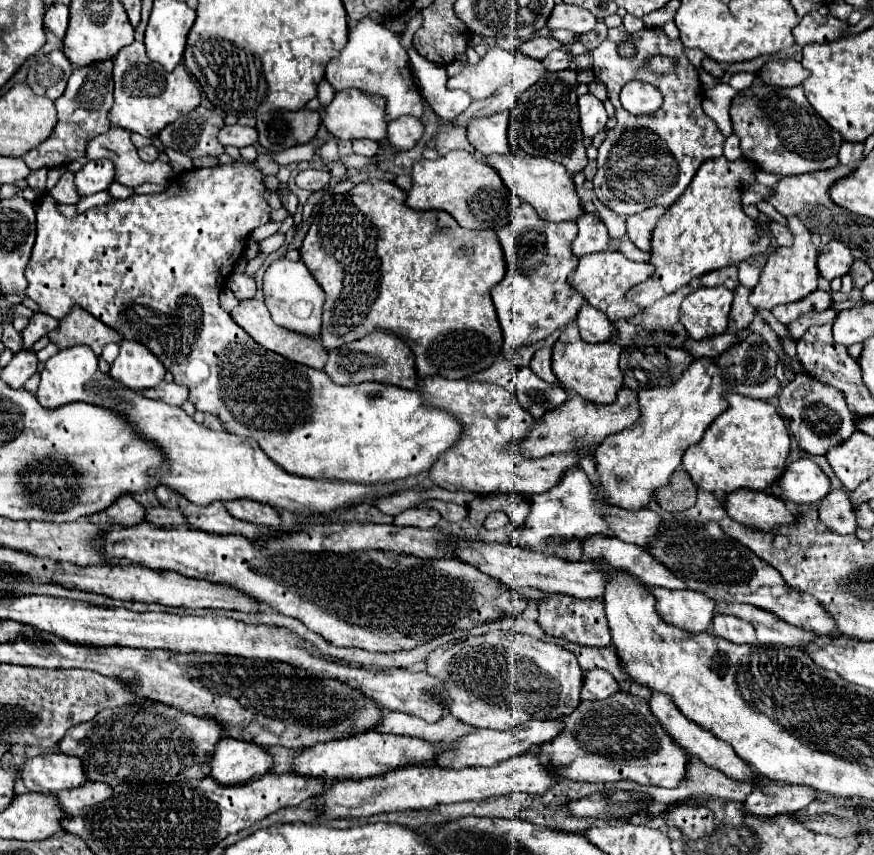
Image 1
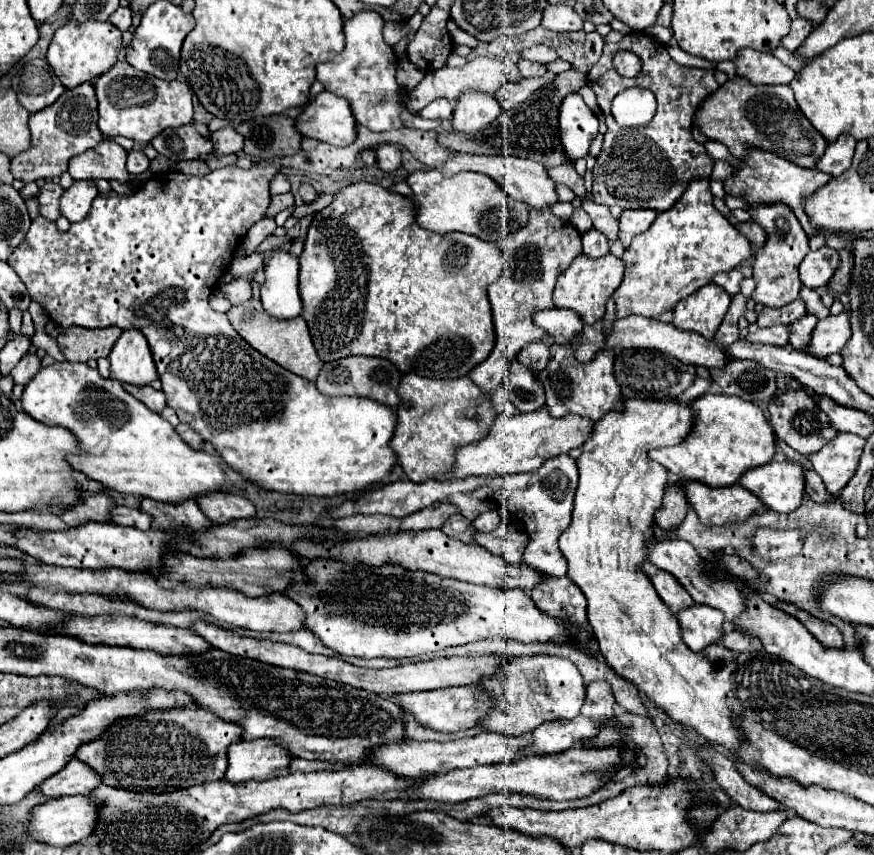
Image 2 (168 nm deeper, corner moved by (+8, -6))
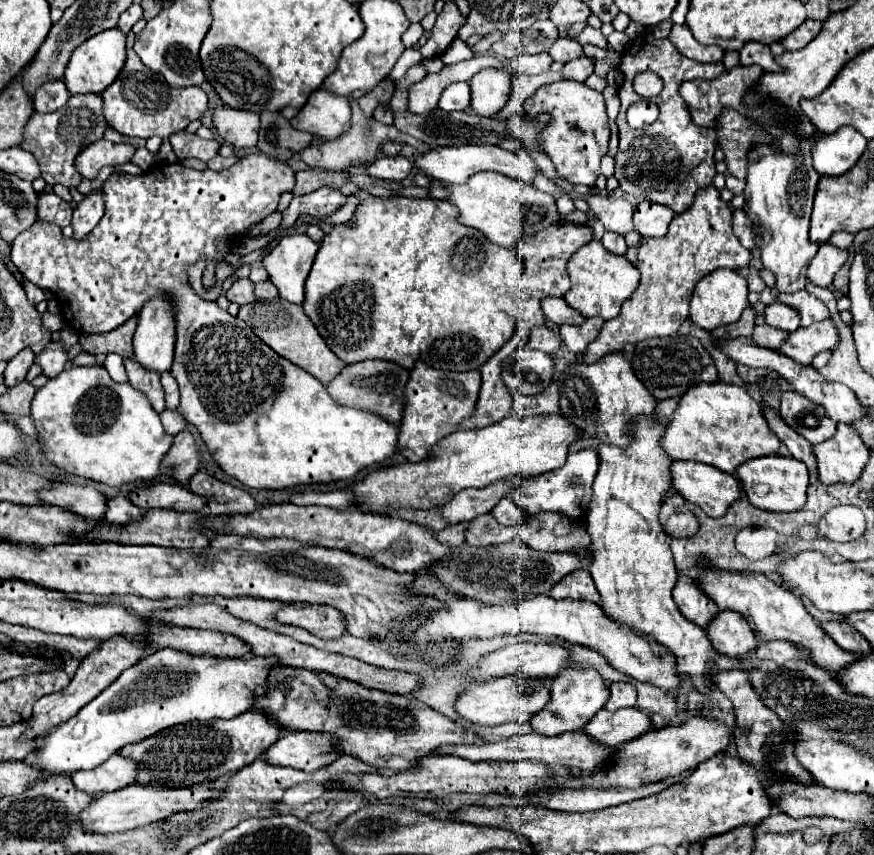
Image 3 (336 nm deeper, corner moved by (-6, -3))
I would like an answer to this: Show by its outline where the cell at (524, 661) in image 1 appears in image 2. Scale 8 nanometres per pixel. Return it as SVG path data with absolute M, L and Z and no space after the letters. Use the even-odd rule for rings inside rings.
M518 657L510 659L502 671L484 683L480 683L492 697L496 697L496 707L490 709L488 717L480 721L488 731L504 733L504 735L524 735L534 731L538 725L556 719L574 719L580 713L580 707L586 699L586 685L580 671L570 663L570 659L562 657ZM512 683L512 685L510 685ZM516 683L516 689L514 689ZM510 685L510 689L508 689ZM510 695L516 701L506 701Z

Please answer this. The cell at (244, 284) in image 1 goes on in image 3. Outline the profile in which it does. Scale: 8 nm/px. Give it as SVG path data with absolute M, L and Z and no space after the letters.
M242 278L242 280L236 280L232 284L232 288L226 292L228 300L230 302L236 302L236 304L250 304L254 302L254 282L250 278Z

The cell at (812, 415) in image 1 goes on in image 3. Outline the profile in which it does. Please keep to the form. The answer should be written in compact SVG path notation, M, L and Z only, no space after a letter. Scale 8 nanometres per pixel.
M792 390L782 396L780 416L788 426L800 432L800 436L804 436L810 444L826 442L836 432L836 422L826 416L824 406Z

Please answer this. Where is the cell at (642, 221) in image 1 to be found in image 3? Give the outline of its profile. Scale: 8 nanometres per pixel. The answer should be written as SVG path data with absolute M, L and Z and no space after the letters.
M642 200L634 210L634 226L642 238L662 238L668 230L674 212L662 204Z

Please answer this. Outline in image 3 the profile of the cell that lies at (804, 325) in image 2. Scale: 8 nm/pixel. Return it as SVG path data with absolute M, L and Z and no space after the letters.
M800 290L800 292L794 292L794 294L780 294L778 300L794 306L798 312L800 312L800 318L802 318L802 326L810 326L814 322L820 322L820 320L826 320L830 314L828 314L828 308L816 300L816 296L808 294L806 290Z

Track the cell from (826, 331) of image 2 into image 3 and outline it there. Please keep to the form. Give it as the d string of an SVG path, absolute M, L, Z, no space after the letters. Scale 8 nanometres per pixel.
M828 318L808 328L798 328L796 332L792 332L788 340L782 344L780 352L796 362L810 364L816 354L824 350L834 350L838 344L840 344L840 334L834 322Z

